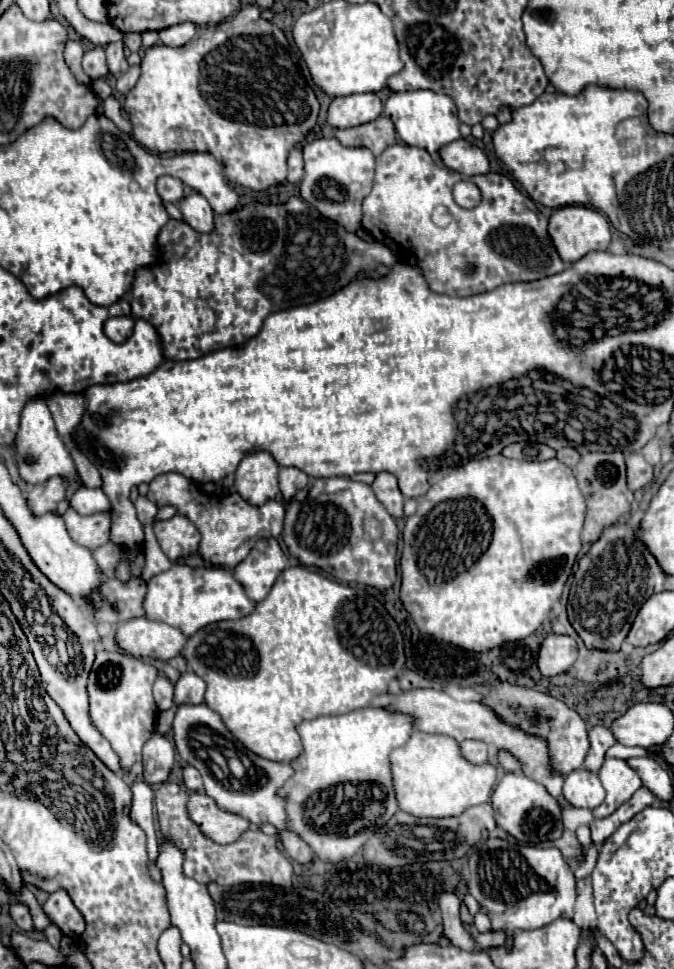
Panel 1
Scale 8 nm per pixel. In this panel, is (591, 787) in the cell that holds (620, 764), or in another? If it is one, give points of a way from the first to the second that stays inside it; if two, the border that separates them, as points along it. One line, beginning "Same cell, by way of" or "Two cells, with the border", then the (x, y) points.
Two cells, with the border (593, 810), (596, 809), (598, 805), (602, 804), (602, 801), (604, 801), (606, 796), (604, 786), (602, 785), (602, 782), (600, 781), (597, 772)

